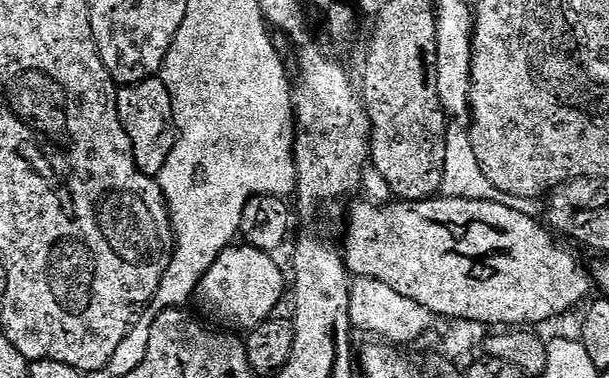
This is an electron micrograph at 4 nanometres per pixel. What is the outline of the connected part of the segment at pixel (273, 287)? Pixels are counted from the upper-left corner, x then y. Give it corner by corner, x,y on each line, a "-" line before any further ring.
234,244
225,249
204,274
193,302
206,321
231,332
248,332
272,317
280,296
286,292
286,273
273,262
268,251

